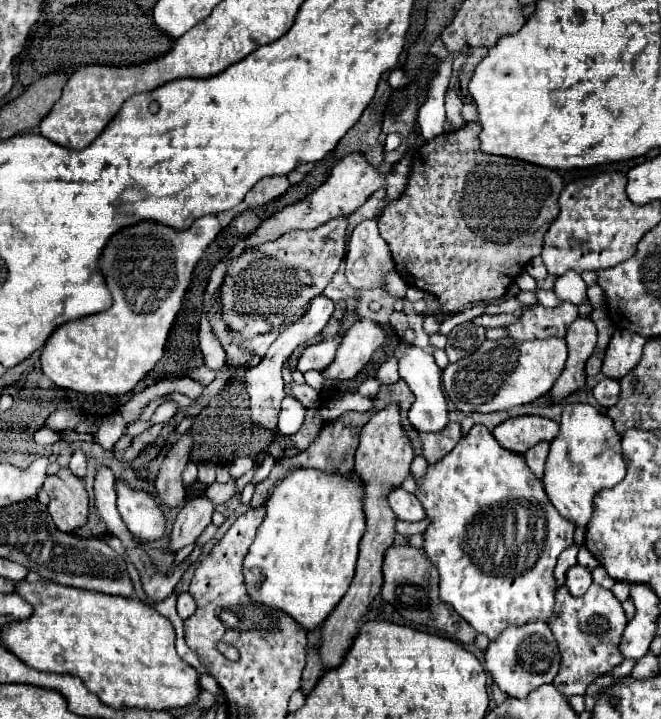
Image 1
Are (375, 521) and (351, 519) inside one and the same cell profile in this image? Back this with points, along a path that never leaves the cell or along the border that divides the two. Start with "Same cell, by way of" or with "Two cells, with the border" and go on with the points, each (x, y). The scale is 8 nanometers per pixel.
Two cells, with the border (355, 574), (360, 539), (364, 536), (366, 522), (361, 500), (363, 497), (362, 484), (360, 480), (357, 480), (356, 474), (353, 474)

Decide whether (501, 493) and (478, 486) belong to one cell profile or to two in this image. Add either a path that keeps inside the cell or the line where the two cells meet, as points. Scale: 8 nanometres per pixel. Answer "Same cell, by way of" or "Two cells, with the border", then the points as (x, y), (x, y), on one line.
Same cell, by way of (491, 484)

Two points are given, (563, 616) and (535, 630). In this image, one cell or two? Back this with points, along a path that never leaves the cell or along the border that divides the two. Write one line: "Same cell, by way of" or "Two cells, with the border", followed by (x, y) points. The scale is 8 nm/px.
Two cells, with the border (547, 620), (547, 624), (549, 624), (556, 638), (561, 655), (560, 670), (553, 684)

